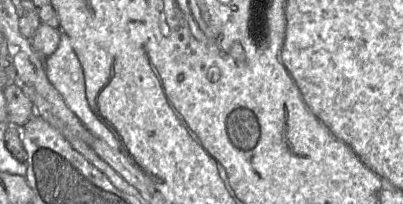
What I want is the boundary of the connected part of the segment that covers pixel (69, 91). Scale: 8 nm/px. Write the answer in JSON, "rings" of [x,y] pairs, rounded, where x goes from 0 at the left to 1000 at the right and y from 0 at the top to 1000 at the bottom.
{"rings":[[[151,157],[149,206],[139,250],[109,284],[109,333],[122,397],[151,461],[174,539],[199,583],[208,618],[233,662],[261,691],[275,725],[298,730],[295,696],[278,647],[228,549],[213,475],[211,387],[199,299],[179,230],[174,186]]]}

